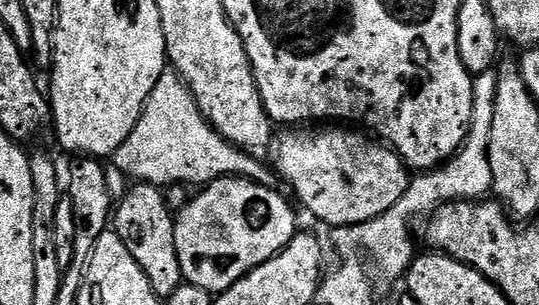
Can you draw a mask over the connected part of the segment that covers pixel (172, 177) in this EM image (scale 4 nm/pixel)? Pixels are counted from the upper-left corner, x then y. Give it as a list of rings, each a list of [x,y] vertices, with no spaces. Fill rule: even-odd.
[[[173,72],[162,74],[157,81],[131,136],[127,136],[127,140],[113,153],[111,162],[125,173],[126,179],[149,182],[162,188],[178,184],[201,188],[218,178],[246,178],[272,190],[279,186],[278,175],[264,161],[252,158],[238,146],[232,146],[209,125],[185,83]]]

